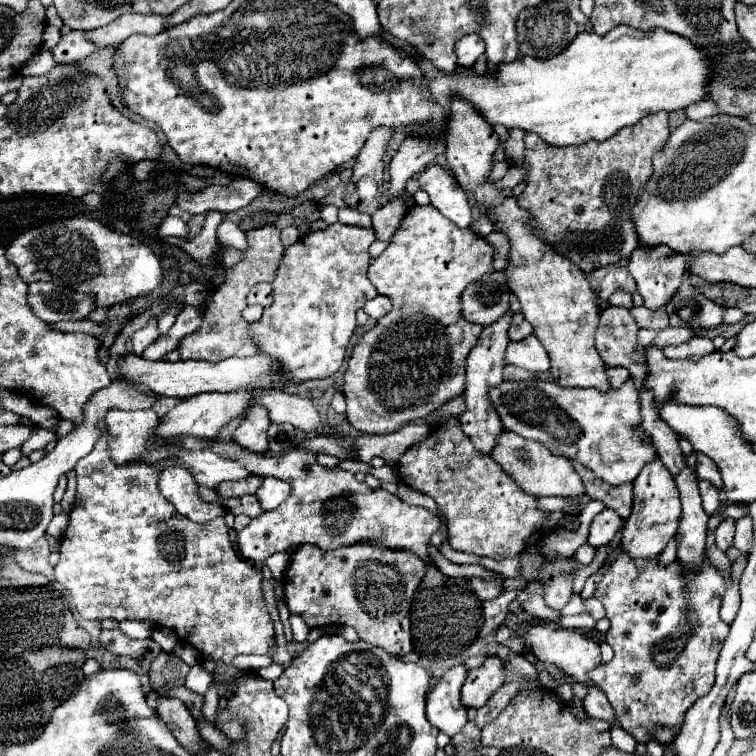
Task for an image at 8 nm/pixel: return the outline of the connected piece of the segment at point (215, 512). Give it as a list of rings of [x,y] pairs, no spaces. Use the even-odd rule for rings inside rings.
[[[178,464],[162,470],[158,484],[162,496],[172,502],[180,514],[194,522],[208,522],[228,512],[218,502],[204,502],[198,494],[198,484],[194,476]]]

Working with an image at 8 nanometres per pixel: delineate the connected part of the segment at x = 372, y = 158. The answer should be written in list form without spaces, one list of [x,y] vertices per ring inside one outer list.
[[[376,128],[368,142],[364,144],[360,156],[356,158],[356,166],[354,166],[354,176],[352,176],[352,184],[356,184],[362,176],[372,176],[378,184],[382,182],[382,170],[384,170],[384,150],[388,146],[388,140],[392,138],[392,132],[388,128]]]

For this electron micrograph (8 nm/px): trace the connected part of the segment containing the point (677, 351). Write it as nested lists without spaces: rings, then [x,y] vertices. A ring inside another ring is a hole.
[[[692,338],[680,346],[664,348],[664,356],[672,360],[698,360],[714,350],[714,344],[710,338]]]

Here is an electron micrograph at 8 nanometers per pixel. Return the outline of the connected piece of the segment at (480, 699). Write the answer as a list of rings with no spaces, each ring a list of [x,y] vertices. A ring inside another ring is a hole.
[[[488,656],[486,662],[468,672],[462,686],[464,708],[482,708],[488,698],[504,684],[504,664],[498,656]]]

